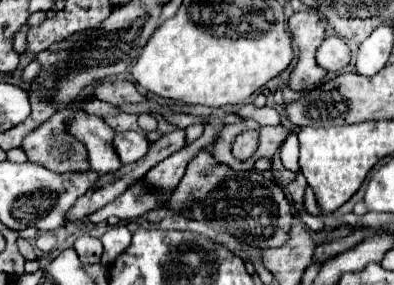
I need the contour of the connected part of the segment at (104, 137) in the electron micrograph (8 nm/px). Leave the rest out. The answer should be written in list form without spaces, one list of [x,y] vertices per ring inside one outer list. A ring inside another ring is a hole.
[[[76,113],[76,117],[68,121],[68,129],[78,141],[86,145],[90,167],[96,173],[106,175],[120,169],[120,157],[112,145],[112,137],[116,135],[116,131],[102,117]]]

